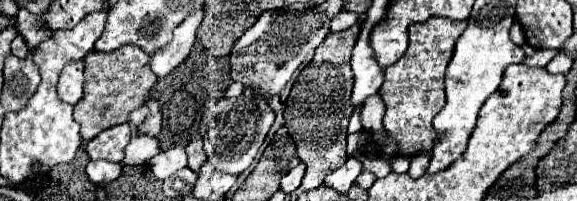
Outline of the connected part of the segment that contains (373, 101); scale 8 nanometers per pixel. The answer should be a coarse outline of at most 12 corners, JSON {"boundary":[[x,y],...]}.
{"boundary":[[380,95],[364,101],[362,127],[372,133],[384,133],[382,117],[386,103]]}

